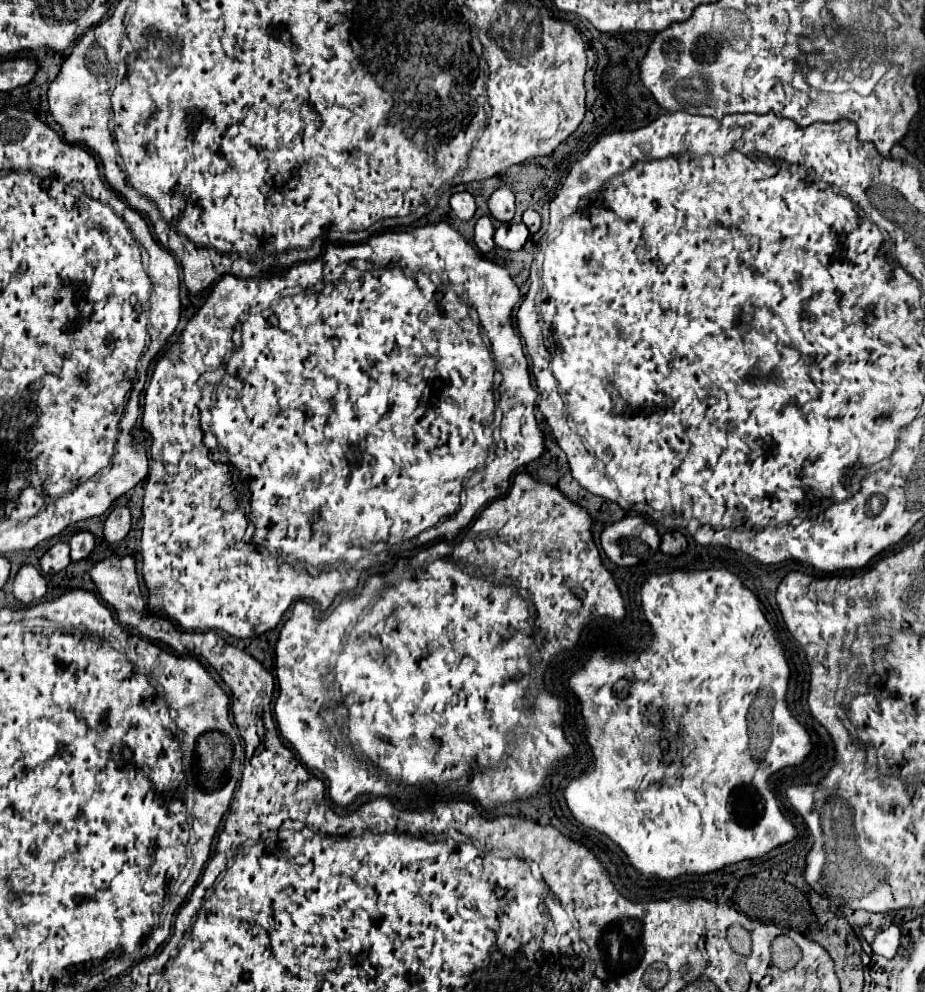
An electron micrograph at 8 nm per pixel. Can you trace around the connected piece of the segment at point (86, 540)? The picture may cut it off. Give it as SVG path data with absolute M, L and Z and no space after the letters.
M78 531L74 533L74 537L70 539L70 557L72 561L80 561L84 557L90 555L90 551L94 549L94 535L90 531Z

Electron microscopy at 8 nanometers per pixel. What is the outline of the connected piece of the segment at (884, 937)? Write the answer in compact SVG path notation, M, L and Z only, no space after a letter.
M890 925L888 929L880 931L872 943L874 953L886 959L892 959L898 953L898 947L900 947L900 929L896 925Z

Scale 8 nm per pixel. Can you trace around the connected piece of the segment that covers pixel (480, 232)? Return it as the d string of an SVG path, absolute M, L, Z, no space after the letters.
M480 217L474 229L474 243L482 253L490 253L496 249L494 243L494 225L488 217Z

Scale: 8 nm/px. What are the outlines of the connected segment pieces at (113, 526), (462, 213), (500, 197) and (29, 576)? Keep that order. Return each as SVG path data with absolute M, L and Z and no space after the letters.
M118 505L104 521L104 537L108 543L122 541L130 531L130 509L126 505Z
M464 191L464 193L454 193L452 199L450 199L450 205L452 205L454 213L458 215L458 219L462 219L462 221L472 219L474 213L476 213L476 201L474 201L474 197L472 197L470 193L466 193L466 191Z
M500 187L498 191L494 191L488 199L488 207L494 219L502 221L502 223L510 223L514 217L514 193L508 187Z
M22 565L14 577L14 597L28 605L40 601L44 595L46 595L44 575L32 565Z

